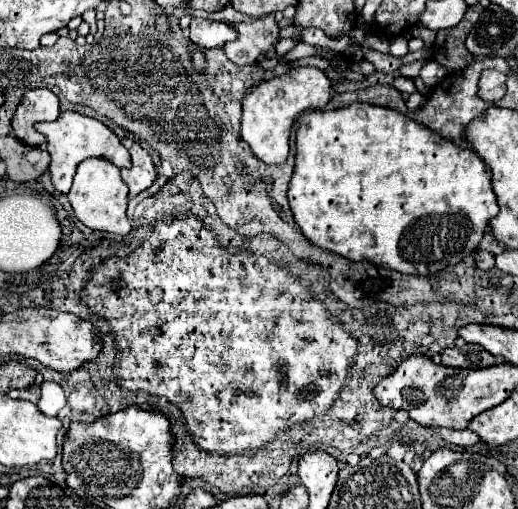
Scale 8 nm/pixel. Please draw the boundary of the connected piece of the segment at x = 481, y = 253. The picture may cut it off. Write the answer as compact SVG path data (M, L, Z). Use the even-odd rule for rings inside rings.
M476 250L476 262L480 270L492 270L494 268L494 254L486 250Z

